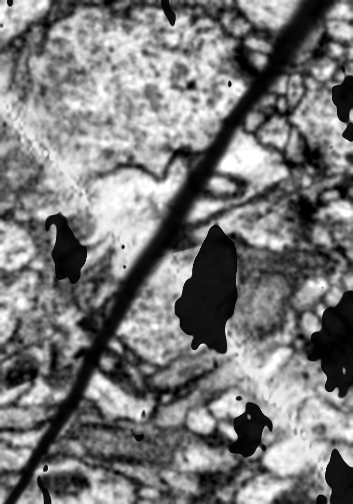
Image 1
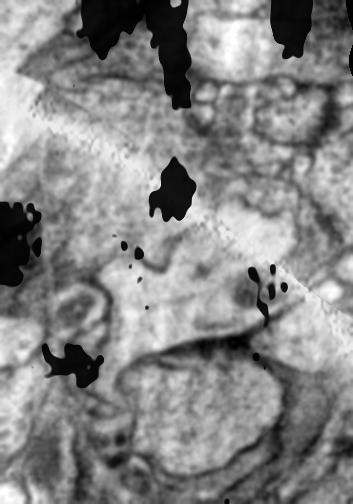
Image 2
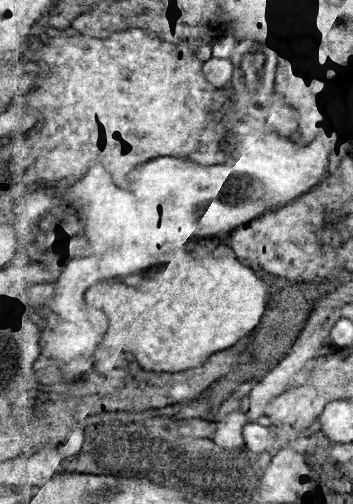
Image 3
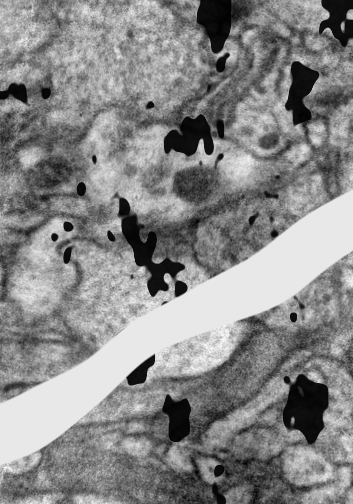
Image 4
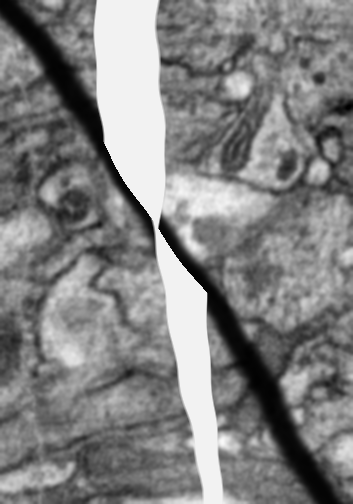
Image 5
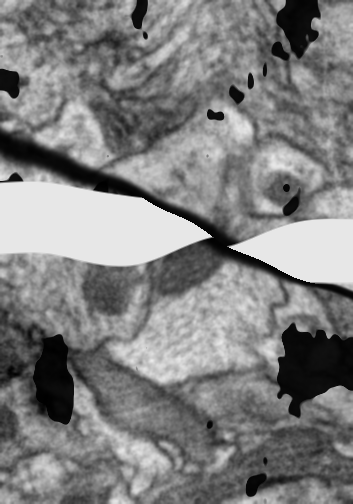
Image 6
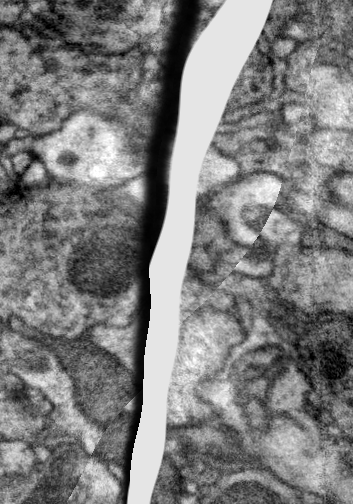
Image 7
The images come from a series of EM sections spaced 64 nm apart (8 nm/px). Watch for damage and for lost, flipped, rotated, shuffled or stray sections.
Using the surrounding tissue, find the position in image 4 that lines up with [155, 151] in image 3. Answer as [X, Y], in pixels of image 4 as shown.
[149, 115]

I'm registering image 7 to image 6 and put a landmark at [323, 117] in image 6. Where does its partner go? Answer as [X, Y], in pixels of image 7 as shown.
[305, 177]

